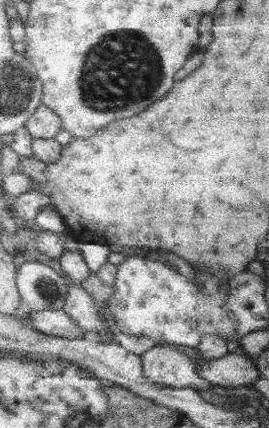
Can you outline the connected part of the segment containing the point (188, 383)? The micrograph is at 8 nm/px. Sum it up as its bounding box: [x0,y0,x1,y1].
[143,344,213,390]

